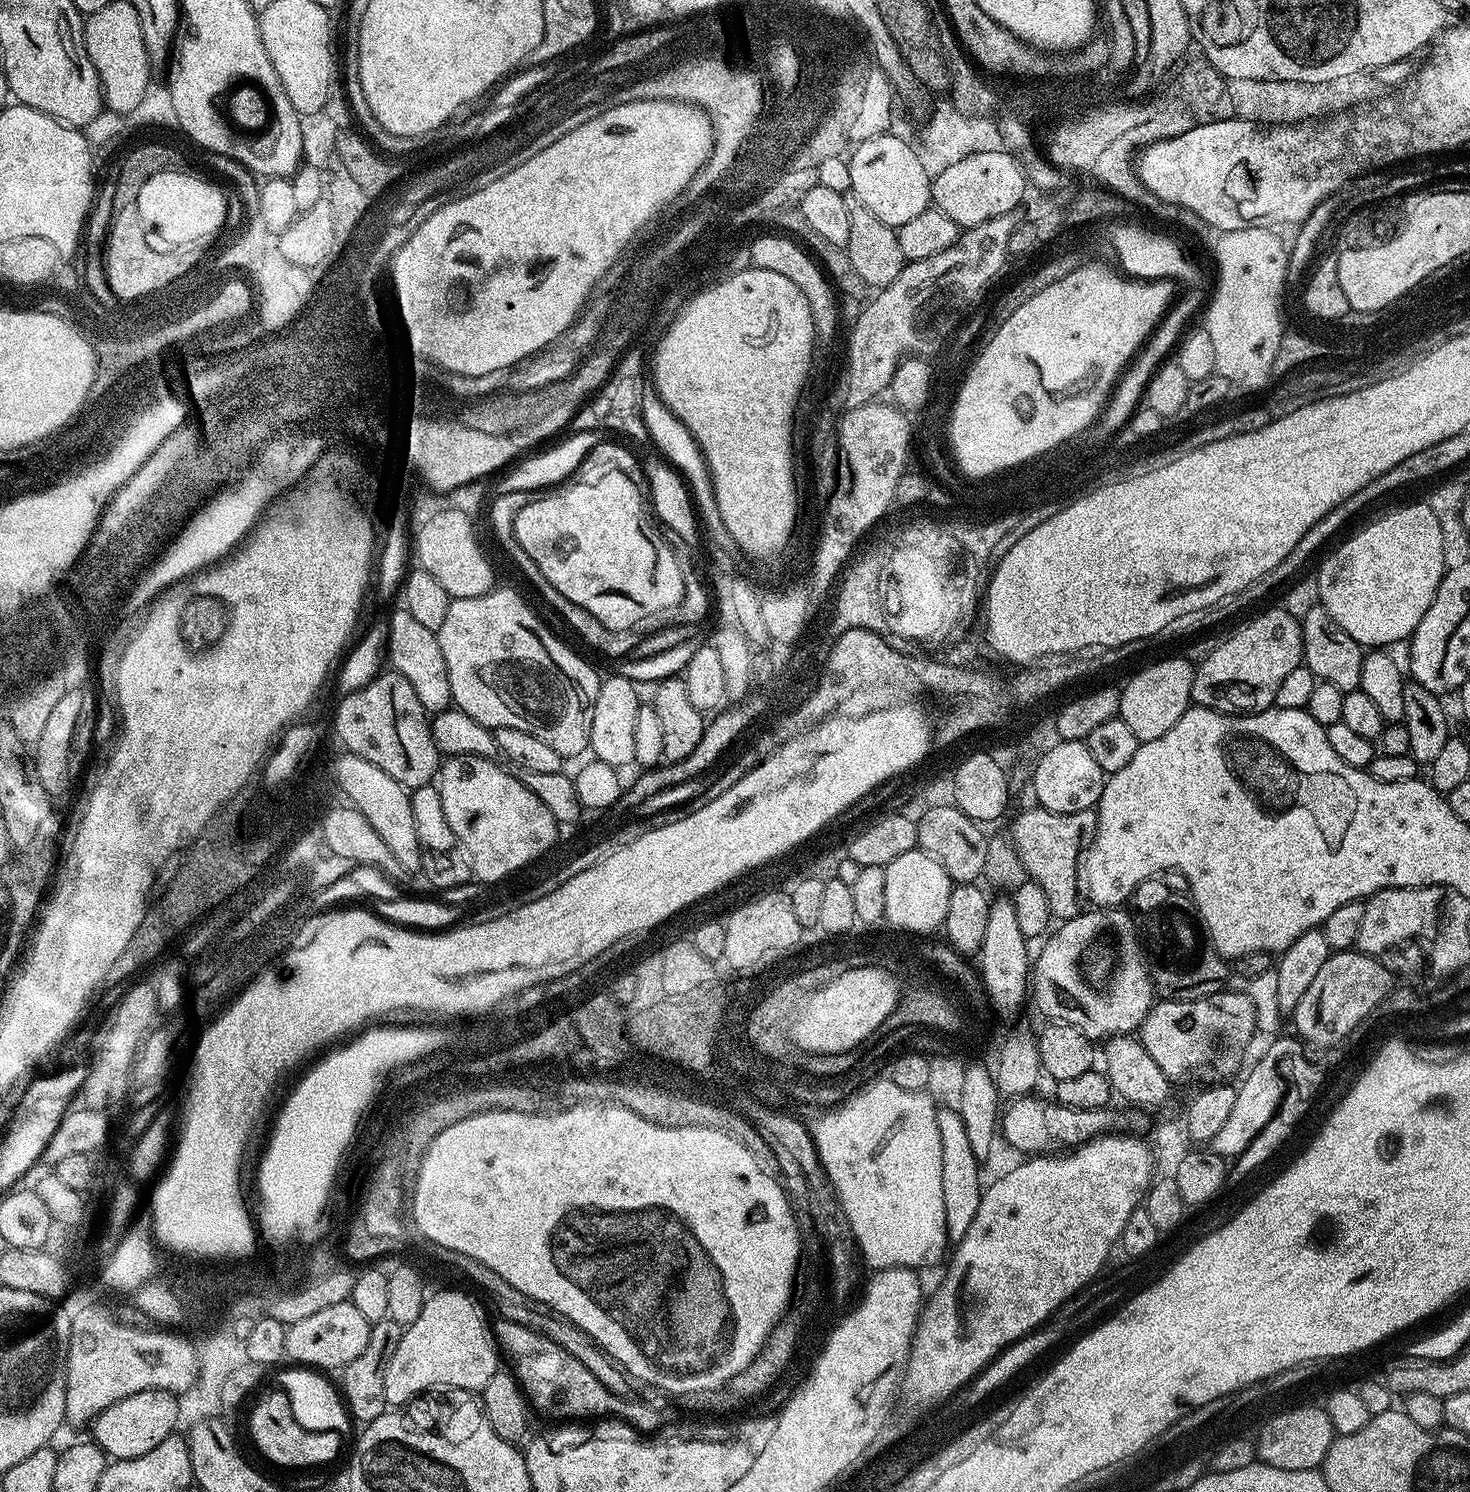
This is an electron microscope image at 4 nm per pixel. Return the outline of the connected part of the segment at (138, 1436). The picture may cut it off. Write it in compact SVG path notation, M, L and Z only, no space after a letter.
M142 1390L138 1394L130 1394L130 1398L122 1398L122 1402L114 1402L101 1416L96 1417L91 1425L94 1442L112 1460L133 1460L149 1450L154 1450L158 1442L173 1435L179 1425L179 1414L182 1405L177 1397L162 1390Z

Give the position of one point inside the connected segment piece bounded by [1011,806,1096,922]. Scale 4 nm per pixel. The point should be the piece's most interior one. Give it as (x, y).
(1048, 845)

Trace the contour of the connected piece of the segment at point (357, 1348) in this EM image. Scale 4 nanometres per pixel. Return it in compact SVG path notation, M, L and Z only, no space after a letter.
M343 1300L338 1302L338 1306L326 1306L326 1310L318 1310L318 1314L302 1318L302 1322L287 1325L286 1329L284 1355L288 1360L317 1370L343 1370L358 1358L358 1354L362 1354L362 1350L366 1350L372 1325L362 1318L358 1306L354 1306L351 1300Z

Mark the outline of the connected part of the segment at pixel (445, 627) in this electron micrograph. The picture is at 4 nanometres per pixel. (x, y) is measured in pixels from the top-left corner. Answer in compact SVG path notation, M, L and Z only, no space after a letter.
M500 587L474 598L453 598L436 633L450 674L453 705L487 728L526 730L565 758L587 753L601 673L596 673L566 641L559 640L514 589Z

